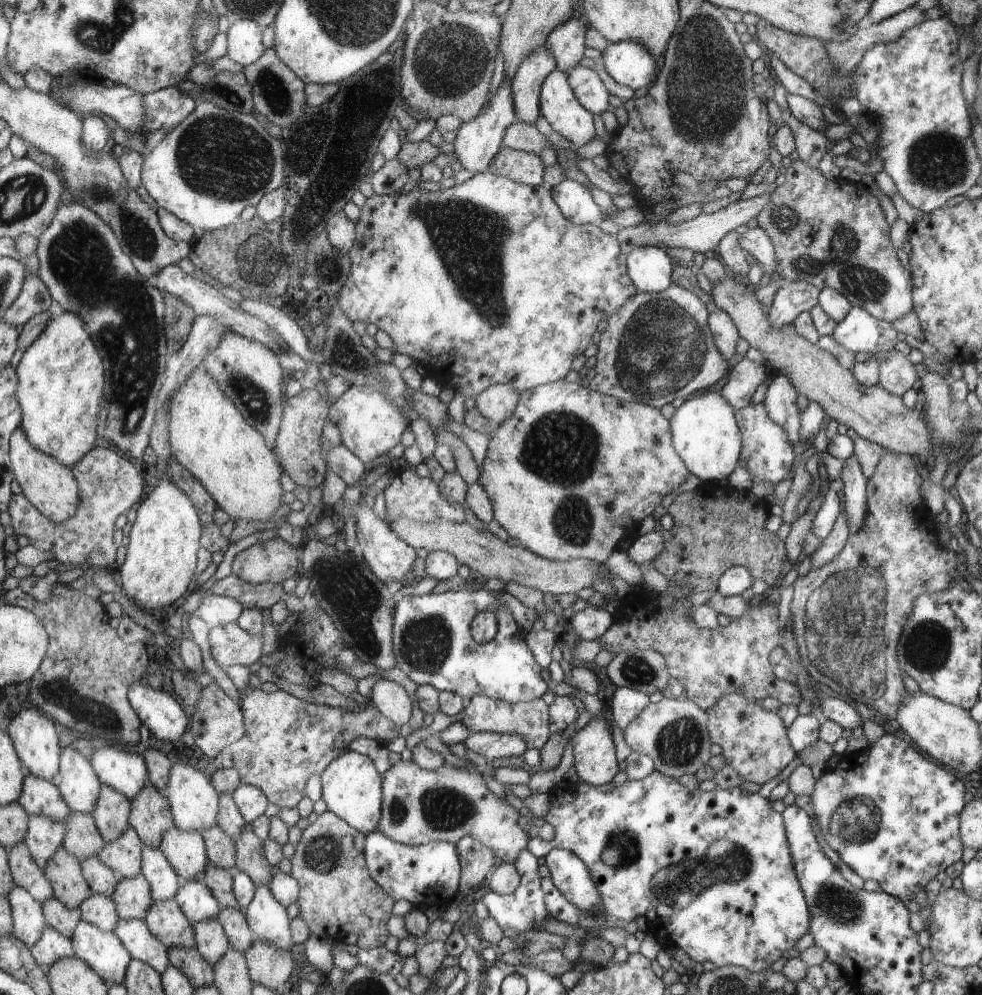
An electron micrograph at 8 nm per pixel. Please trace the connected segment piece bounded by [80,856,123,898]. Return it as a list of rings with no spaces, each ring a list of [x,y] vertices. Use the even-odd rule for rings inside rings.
[[[90,856],[90,858],[82,860],[80,866],[82,866],[82,874],[84,874],[91,892],[103,894],[108,898],[111,898],[114,890],[116,890],[116,886],[118,886],[118,882],[123,879],[112,868],[104,866],[98,856]]]

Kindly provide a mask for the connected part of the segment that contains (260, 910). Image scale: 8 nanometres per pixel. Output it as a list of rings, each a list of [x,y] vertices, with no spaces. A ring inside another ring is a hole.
[[[258,886],[250,904],[243,910],[253,940],[266,940],[292,954],[292,932],[287,906],[282,906],[268,886]]]

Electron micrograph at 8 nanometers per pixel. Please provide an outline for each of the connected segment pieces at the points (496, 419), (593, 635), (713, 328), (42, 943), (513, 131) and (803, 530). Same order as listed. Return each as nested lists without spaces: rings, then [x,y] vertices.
[[[494,384],[476,398],[476,407],[495,428],[510,418],[521,401],[521,394],[508,384]]]
[[[589,605],[588,608],[577,612],[573,616],[570,626],[581,639],[597,640],[610,630],[610,626],[613,625],[613,618],[614,615],[606,610],[600,610],[600,608]]]
[[[713,307],[710,312],[710,320],[708,320],[708,328],[712,332],[712,340],[716,344],[716,348],[721,350],[724,358],[732,358],[736,352],[736,344],[738,344],[738,330],[734,326],[734,322],[724,310]]]
[[[48,925],[42,930],[42,936],[38,938],[38,942],[29,949],[38,966],[46,973],[50,972],[54,962],[62,958],[75,957],[72,939],[62,936],[60,932],[56,932],[52,926]]]
[[[517,120],[506,130],[504,146],[528,152],[528,154],[536,154],[536,156],[540,156],[544,148],[552,148],[554,152],[558,152],[558,148],[552,146],[536,126],[522,124]]]
[[[819,489],[817,494],[811,500],[806,512],[794,522],[790,527],[788,537],[784,541],[784,548],[786,549],[787,561],[793,565],[796,565],[796,560],[799,557],[803,543],[808,533],[811,533],[812,524],[814,518],[816,518],[816,512],[822,508],[824,502],[822,492]]]

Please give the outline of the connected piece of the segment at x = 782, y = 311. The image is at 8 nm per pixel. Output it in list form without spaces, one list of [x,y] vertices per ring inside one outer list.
[[[783,281],[770,308],[772,328],[780,328],[781,324],[792,325],[800,315],[807,314],[818,304],[820,291],[808,282]]]

